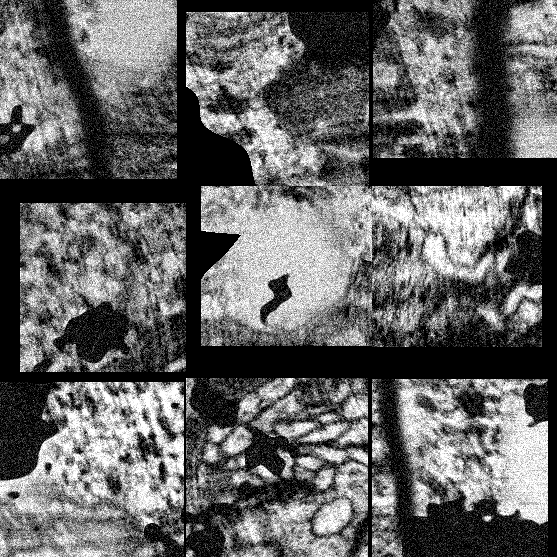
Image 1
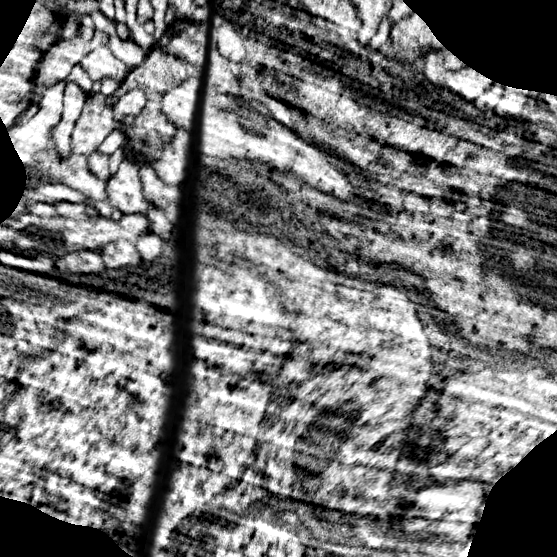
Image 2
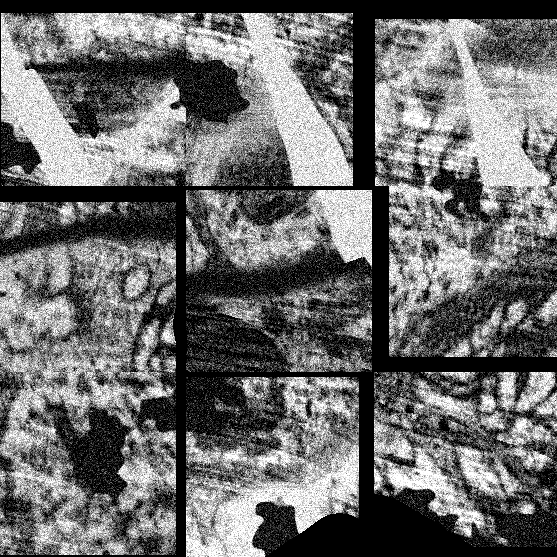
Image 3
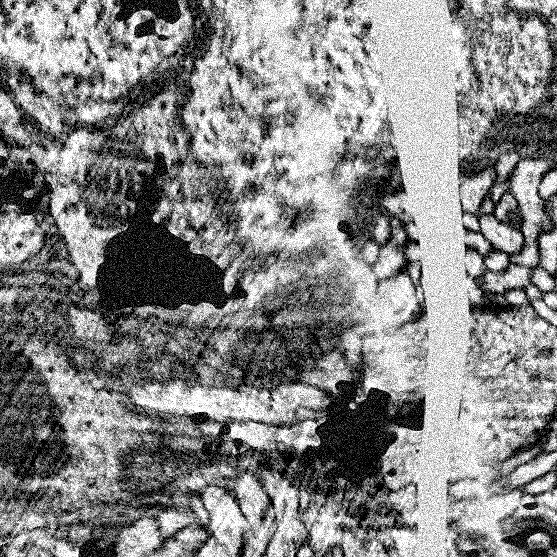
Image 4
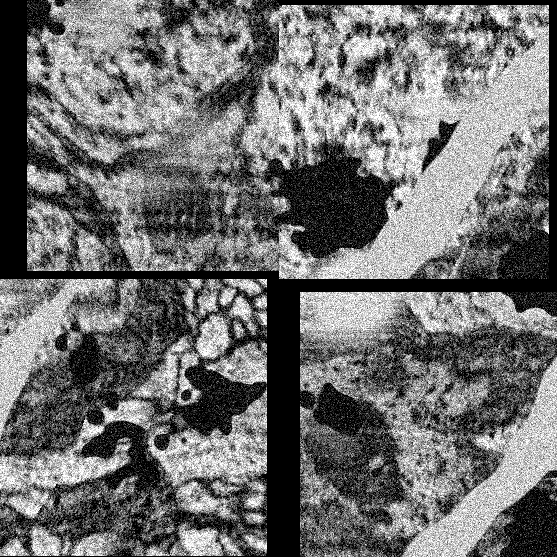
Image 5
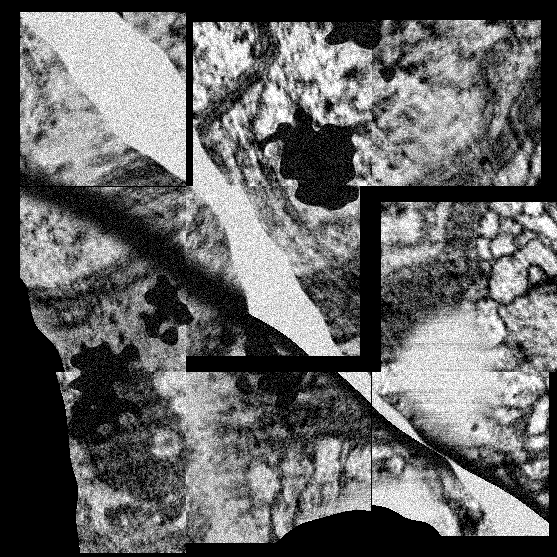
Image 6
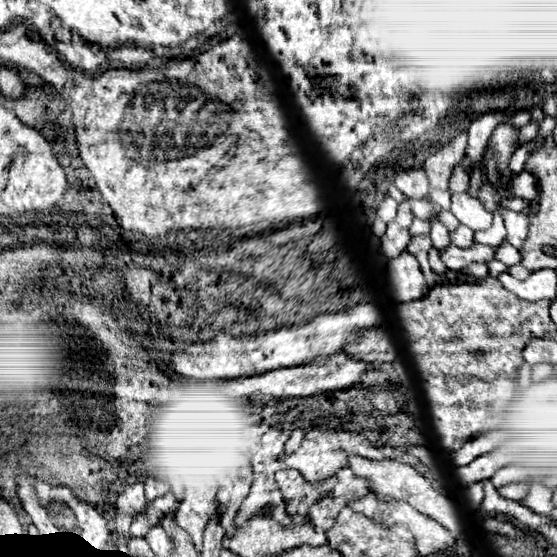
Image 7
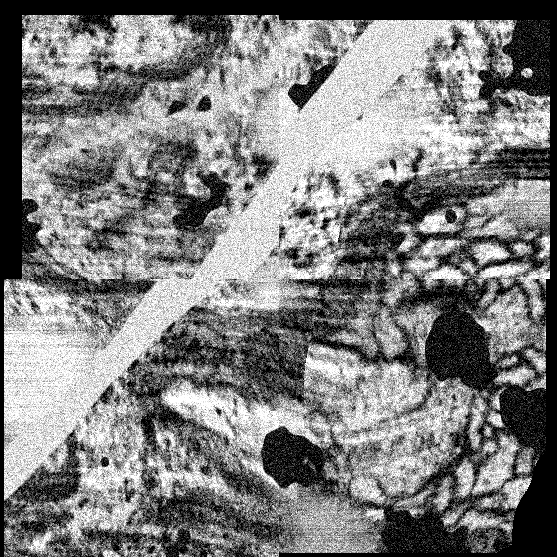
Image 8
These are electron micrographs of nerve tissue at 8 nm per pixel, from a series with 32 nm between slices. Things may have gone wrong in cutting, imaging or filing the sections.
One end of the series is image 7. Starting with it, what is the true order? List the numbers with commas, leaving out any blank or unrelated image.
7, 4, 5, 6, 3, 8, 1, 2

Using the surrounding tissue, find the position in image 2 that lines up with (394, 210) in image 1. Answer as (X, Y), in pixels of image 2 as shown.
(265, 100)

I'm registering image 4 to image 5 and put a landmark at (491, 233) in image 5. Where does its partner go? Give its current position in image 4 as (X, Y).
(385, 172)

